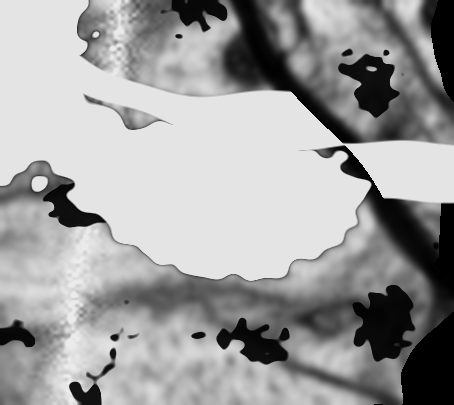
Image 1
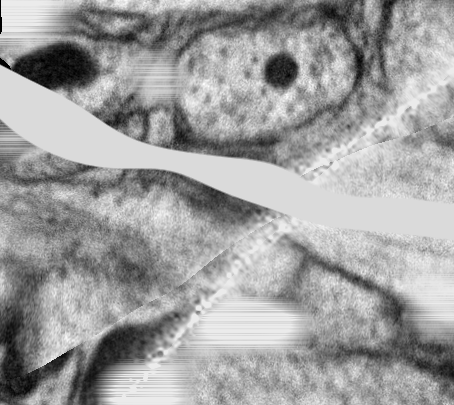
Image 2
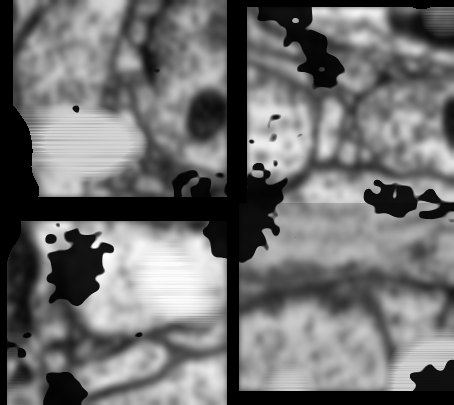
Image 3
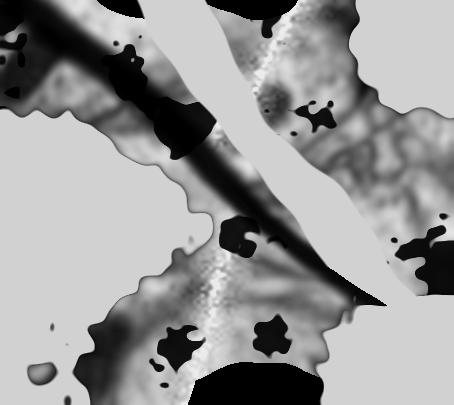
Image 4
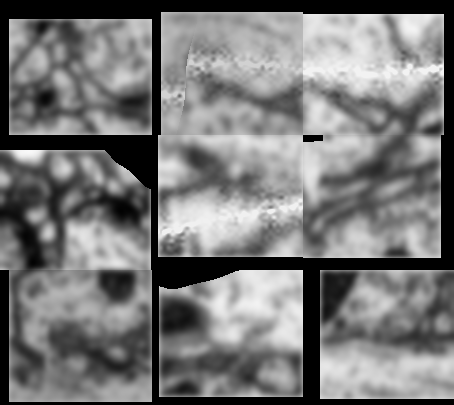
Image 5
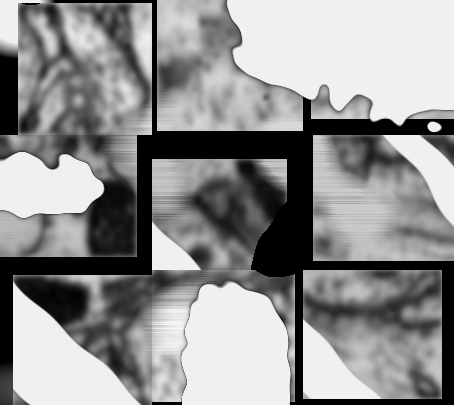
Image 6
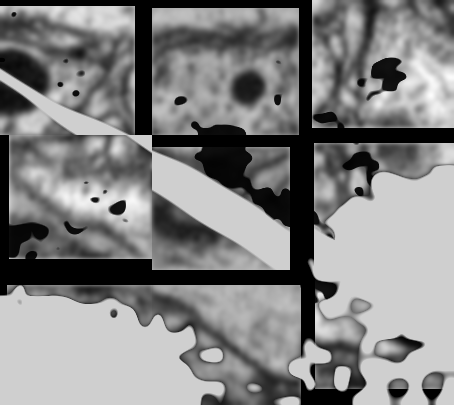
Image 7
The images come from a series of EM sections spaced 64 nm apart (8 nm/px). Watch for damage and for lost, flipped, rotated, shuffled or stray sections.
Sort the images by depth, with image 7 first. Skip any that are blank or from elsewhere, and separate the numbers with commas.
7, 2, 4, 5, 3, 1, 6

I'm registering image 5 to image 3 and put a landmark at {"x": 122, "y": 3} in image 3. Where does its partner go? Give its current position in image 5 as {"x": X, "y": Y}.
{"x": 65, "y": 224}

